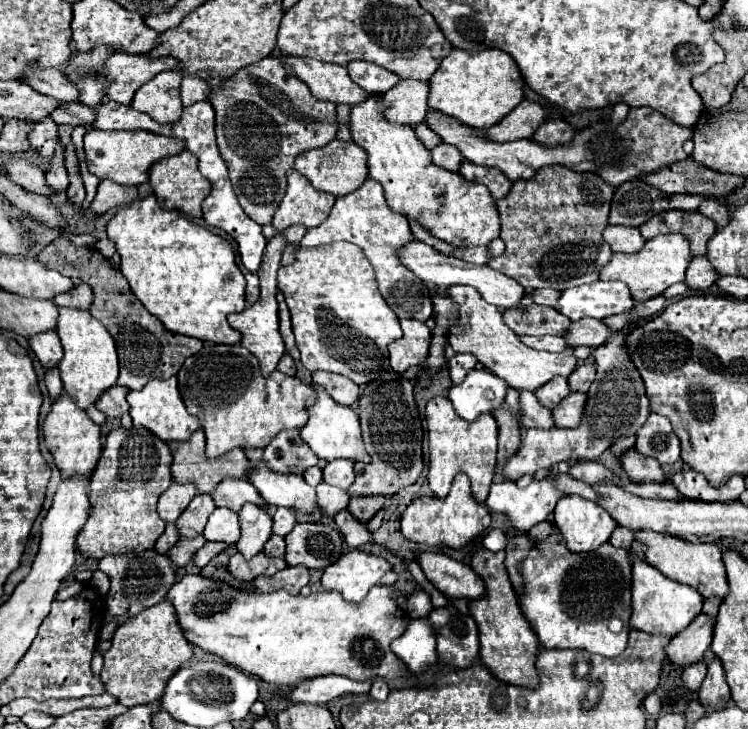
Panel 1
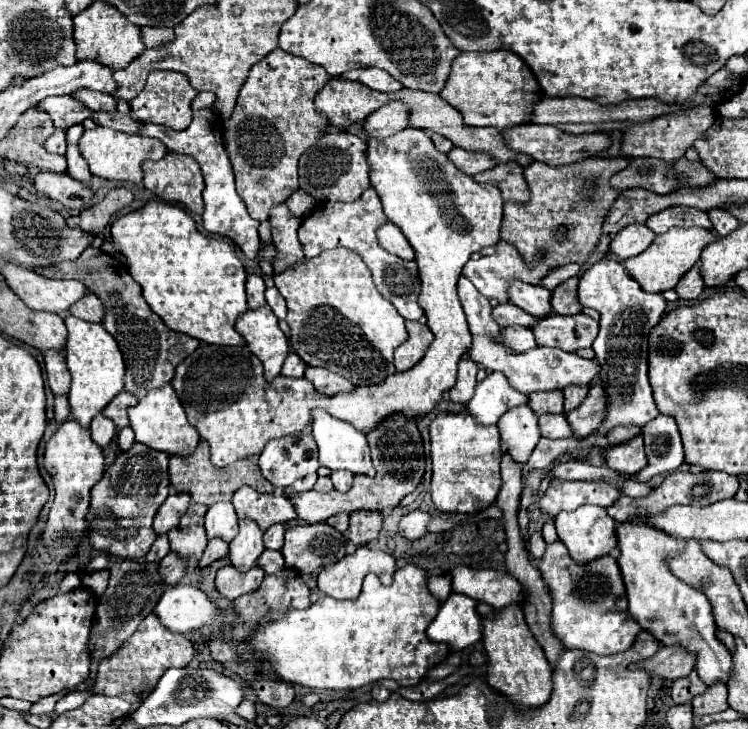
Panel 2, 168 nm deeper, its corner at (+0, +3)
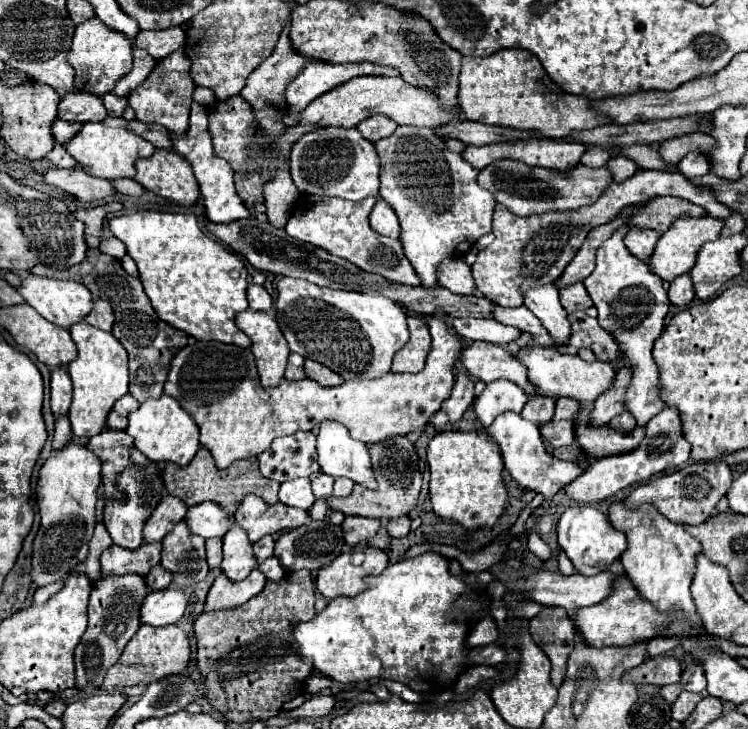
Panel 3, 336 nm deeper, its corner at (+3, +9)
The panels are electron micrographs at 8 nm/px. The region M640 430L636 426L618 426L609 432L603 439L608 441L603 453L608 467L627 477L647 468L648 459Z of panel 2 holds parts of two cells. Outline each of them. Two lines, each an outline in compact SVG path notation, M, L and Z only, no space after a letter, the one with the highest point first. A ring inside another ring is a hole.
M618 426L613 428L603 440L606 446L617 446L622 445L624 442L629 442L633 438L637 438L641 435L641 428L636 426Z
M639 435L622 445L606 446L603 453L606 465L627 477L641 473L648 464L642 438Z

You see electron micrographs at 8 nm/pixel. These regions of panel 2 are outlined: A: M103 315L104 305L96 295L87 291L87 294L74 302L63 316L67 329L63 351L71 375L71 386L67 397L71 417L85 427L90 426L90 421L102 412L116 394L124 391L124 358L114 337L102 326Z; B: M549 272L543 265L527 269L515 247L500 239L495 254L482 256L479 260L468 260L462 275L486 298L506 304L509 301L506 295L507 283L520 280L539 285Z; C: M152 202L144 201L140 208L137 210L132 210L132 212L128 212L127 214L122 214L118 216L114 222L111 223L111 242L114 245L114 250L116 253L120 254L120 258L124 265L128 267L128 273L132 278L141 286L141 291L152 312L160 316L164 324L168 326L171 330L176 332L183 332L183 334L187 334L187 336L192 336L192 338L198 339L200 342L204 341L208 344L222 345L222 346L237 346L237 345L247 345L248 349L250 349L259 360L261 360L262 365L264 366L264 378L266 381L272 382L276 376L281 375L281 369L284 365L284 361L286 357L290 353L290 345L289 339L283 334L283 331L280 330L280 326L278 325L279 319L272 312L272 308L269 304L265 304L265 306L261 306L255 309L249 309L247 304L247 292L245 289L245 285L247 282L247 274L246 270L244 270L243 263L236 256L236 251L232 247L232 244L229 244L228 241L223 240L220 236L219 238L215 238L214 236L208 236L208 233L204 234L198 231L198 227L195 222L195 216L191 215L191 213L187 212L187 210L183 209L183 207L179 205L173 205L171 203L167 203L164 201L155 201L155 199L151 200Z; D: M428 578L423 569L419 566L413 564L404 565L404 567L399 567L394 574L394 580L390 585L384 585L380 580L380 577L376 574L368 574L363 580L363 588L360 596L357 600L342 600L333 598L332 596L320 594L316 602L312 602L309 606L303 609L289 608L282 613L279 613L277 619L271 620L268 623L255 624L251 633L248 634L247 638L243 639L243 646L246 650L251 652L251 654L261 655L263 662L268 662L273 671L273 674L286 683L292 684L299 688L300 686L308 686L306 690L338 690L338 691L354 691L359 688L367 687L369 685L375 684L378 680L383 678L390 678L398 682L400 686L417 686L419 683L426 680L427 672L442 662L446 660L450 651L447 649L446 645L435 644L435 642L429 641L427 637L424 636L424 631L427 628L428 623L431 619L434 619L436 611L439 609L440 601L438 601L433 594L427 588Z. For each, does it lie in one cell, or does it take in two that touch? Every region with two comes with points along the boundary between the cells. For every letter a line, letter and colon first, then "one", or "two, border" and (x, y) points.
A: two, border (66, 313), (69, 312), (88, 321), (100, 323)
B: one
C: two, border (249, 309), (246, 309), (234, 322), (234, 328), (243, 338), (245, 344)
D: one

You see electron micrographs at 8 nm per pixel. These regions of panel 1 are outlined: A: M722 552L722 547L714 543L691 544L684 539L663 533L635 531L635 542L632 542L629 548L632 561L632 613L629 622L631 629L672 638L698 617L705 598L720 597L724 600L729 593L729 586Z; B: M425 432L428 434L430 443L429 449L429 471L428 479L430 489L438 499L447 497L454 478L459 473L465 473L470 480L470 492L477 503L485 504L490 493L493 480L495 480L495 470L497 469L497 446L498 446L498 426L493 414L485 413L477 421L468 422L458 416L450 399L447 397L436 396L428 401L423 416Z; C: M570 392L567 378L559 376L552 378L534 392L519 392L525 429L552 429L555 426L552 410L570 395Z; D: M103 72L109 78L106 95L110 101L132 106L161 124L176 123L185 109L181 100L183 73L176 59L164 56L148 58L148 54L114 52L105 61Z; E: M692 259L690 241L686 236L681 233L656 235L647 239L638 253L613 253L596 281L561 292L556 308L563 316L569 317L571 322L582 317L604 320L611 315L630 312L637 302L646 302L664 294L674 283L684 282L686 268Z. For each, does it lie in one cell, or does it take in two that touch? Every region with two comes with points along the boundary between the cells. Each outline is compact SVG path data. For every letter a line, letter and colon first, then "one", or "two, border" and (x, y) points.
A: two, border (635, 541), (644, 546), (644, 559), (649, 564), (669, 578), (692, 586), (704, 598)
B: one
C: two, border (533, 392), (535, 398), (551, 410)
D: two, border (180, 70), (166, 69), (157, 72), (135, 91), (129, 102), (130, 104)
E: two, border (599, 278), (602, 280), (621, 280), (627, 286), (630, 295), (636, 302)

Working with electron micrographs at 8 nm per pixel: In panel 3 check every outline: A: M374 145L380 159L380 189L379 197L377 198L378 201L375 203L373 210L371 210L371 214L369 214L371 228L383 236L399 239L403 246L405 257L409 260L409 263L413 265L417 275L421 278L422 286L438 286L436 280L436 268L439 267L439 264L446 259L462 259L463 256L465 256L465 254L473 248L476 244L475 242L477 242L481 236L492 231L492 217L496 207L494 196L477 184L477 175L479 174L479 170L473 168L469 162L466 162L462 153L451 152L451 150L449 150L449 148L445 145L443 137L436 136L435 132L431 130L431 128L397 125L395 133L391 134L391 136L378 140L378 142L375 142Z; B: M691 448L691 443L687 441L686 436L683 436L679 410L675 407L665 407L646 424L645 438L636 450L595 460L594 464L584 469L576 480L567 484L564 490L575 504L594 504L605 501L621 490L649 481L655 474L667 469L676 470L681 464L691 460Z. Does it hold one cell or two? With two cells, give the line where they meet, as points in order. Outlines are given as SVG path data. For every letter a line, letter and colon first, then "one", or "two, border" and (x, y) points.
A: two, border (379, 197), (390, 207), (398, 219), (399, 238)
B: one

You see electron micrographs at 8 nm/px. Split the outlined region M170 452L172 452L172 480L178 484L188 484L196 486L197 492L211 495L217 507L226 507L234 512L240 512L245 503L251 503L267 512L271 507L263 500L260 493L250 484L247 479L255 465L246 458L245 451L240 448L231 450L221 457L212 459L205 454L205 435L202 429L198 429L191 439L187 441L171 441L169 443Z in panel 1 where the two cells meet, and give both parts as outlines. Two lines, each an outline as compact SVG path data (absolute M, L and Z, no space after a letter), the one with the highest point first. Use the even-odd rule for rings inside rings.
M198 429L191 439L187 441L171 441L169 443L170 452L172 452L172 480L178 484L188 484L196 486L197 492L211 495L214 488L227 478L242 479L247 478L255 465L246 458L245 451L240 448L231 450L221 457L212 459L205 454L205 435L202 429Z
M227 478L222 480L216 488L214 488L211 497L217 507L226 507L234 512L240 512L245 503L251 503L260 507L267 512L271 511L271 507L263 500L260 493L250 484L247 478L236 479Z

